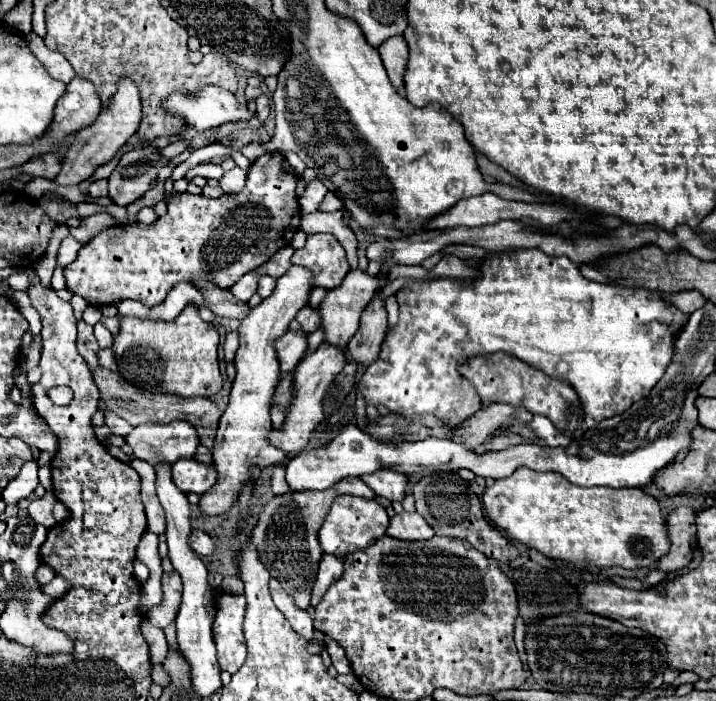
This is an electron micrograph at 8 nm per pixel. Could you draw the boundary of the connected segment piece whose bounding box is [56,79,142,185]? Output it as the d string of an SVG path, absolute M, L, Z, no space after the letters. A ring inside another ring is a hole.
M120 79L118 91L114 95L110 107L102 109L96 123L82 129L76 135L76 139L70 143L66 159L64 159L64 167L62 167L60 175L56 177L56 185L78 185L78 183L90 179L94 175L94 171L100 165L108 163L116 155L116 151L136 133L140 117L142 117L142 105L140 105L140 95L138 95L136 83Z

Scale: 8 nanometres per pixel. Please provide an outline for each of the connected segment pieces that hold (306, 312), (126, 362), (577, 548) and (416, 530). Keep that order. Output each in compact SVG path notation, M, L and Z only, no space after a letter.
M302 307L298 311L296 319L302 325L302 331L306 331L306 333L312 333L312 331L316 331L320 327L320 315L312 307Z
M186 305L174 321L120 315L120 331L114 337L112 349L116 353L120 377L142 391L174 393L180 397L214 397L222 389L222 375L218 369L218 341L220 337L216 327L200 319L196 305Z
M520 467L508 479L494 481L484 497L488 517L506 531L512 539L536 547L540 553L552 559L568 563L588 563L598 567L624 567L638 569L656 563L670 551L666 517L660 511L658 501L644 489L608 489L608 487L576 487L560 473L538 473L528 467Z
M402 511L390 519L386 535L406 541L422 541L422 539L430 539L434 533L432 527L424 521L424 517L420 517L418 513Z

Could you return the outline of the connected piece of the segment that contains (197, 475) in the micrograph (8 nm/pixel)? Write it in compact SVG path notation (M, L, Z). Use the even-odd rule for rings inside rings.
M178 459L172 465L172 479L184 493L206 493L216 483L216 469L196 459Z

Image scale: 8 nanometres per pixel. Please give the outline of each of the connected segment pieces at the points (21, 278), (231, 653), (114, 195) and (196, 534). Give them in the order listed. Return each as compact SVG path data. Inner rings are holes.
M16 271L14 275L10 275L6 279L10 289L14 289L14 291L26 291L28 289L28 281L30 281L30 277L28 277L26 271Z
M218 591L214 595L216 619L212 623L212 635L216 643L216 655L222 671L236 673L246 661L246 641L242 635L242 621L246 613L244 595L232 595Z
M140 147L122 155L108 177L108 197L116 205L130 205L150 189L150 183L156 181L158 171L166 163L168 159L162 159L160 151L154 147Z
M194 529L192 535L190 535L190 547L192 547L198 555L206 557L206 555L212 555L212 553L214 553L216 543L214 543L214 539L212 539L210 535L206 535L204 531Z

